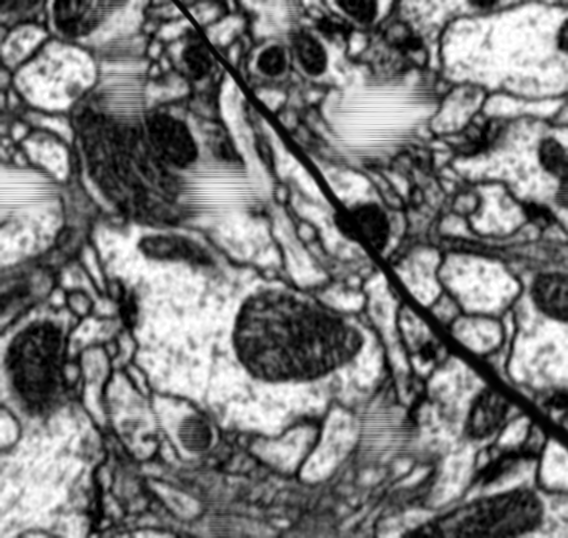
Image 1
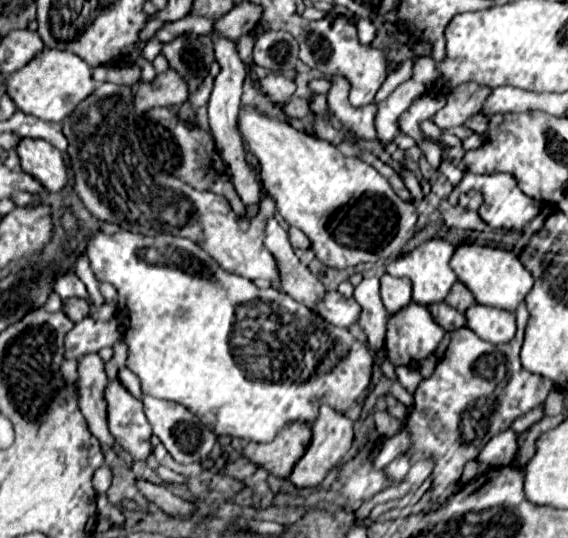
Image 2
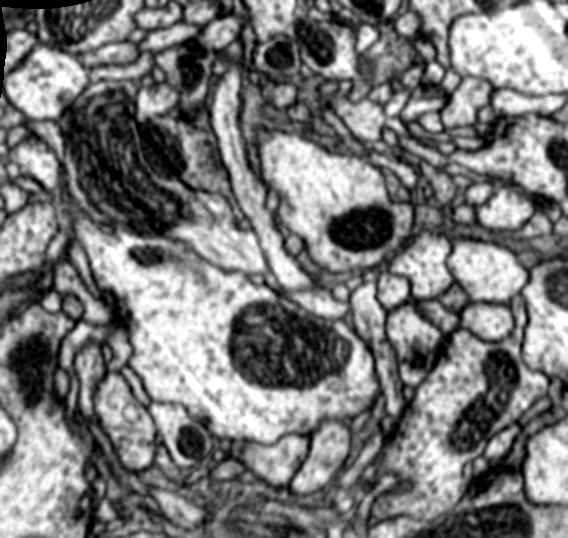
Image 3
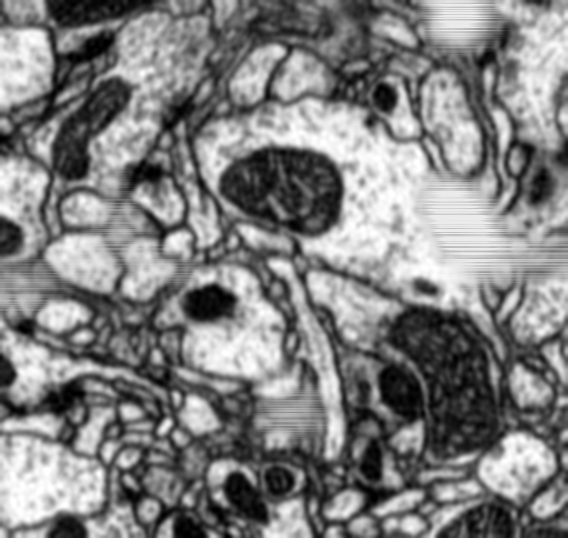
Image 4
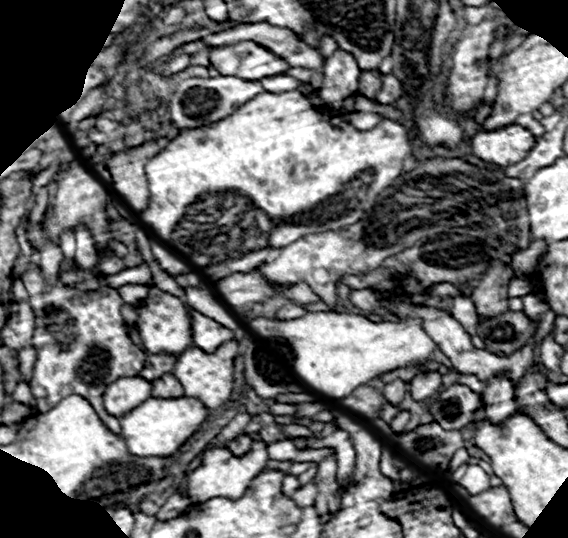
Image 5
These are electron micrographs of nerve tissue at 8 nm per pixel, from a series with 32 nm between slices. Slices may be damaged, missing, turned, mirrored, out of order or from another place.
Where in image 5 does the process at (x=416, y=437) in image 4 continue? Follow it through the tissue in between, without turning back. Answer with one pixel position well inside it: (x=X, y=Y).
(x=488, y=294)

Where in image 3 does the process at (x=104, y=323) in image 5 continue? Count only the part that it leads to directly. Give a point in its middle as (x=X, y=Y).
(x=478, y=387)

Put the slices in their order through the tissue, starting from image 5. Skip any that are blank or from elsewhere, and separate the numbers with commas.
5, 2, 1, 3, 4

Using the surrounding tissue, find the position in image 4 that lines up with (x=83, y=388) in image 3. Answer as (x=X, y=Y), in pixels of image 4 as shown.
(x=490, y=159)

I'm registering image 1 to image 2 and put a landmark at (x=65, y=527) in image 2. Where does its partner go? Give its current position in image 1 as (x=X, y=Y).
(x=69, y=524)

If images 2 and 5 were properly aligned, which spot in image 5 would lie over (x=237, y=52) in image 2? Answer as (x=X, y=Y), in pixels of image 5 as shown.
(x=475, y=371)

